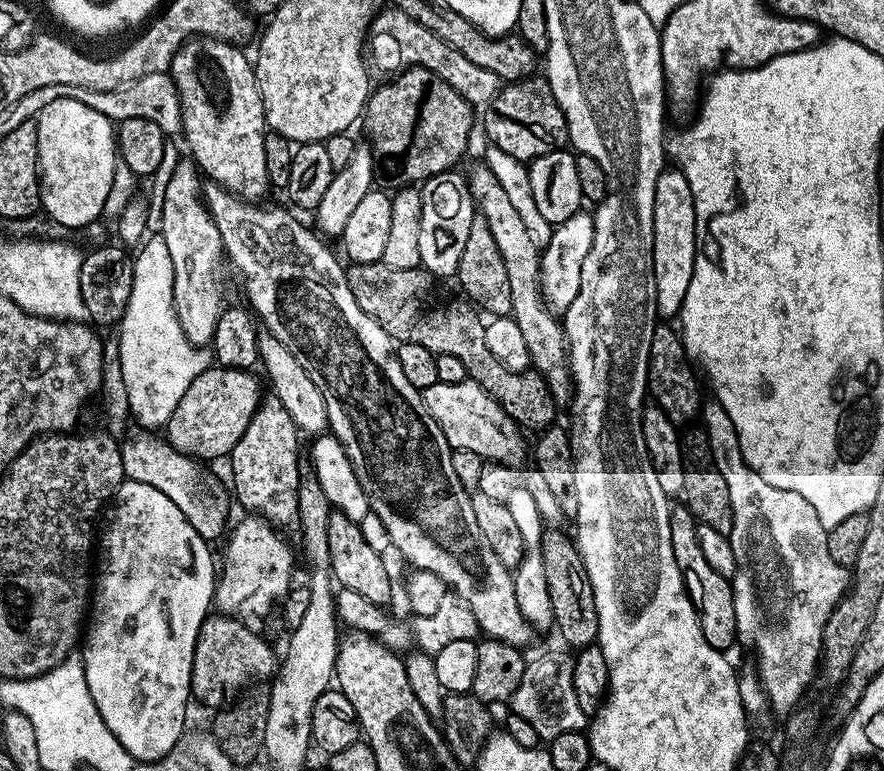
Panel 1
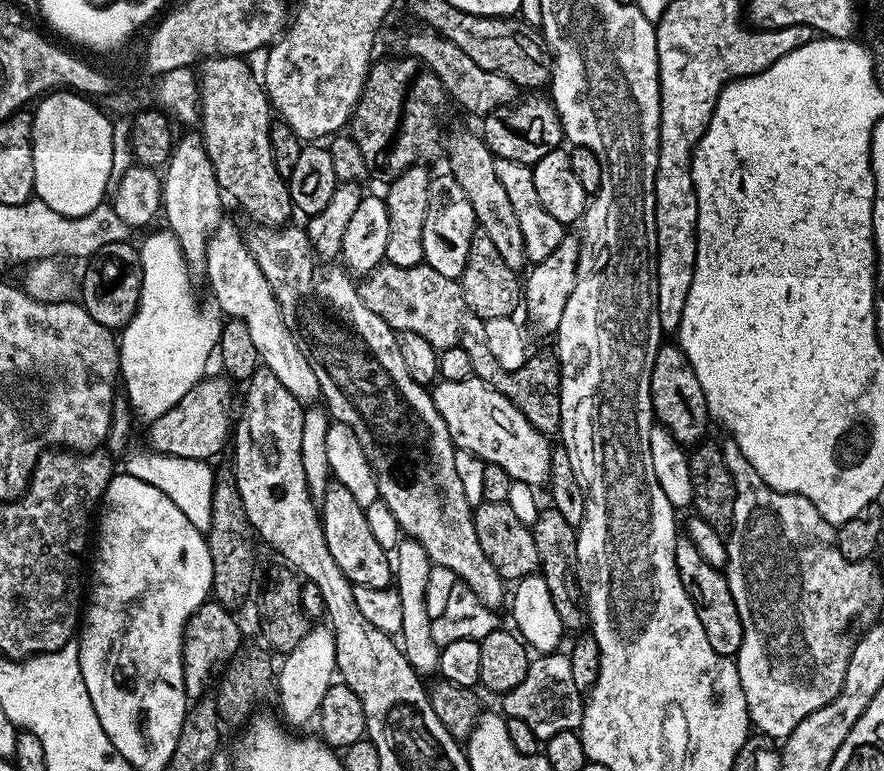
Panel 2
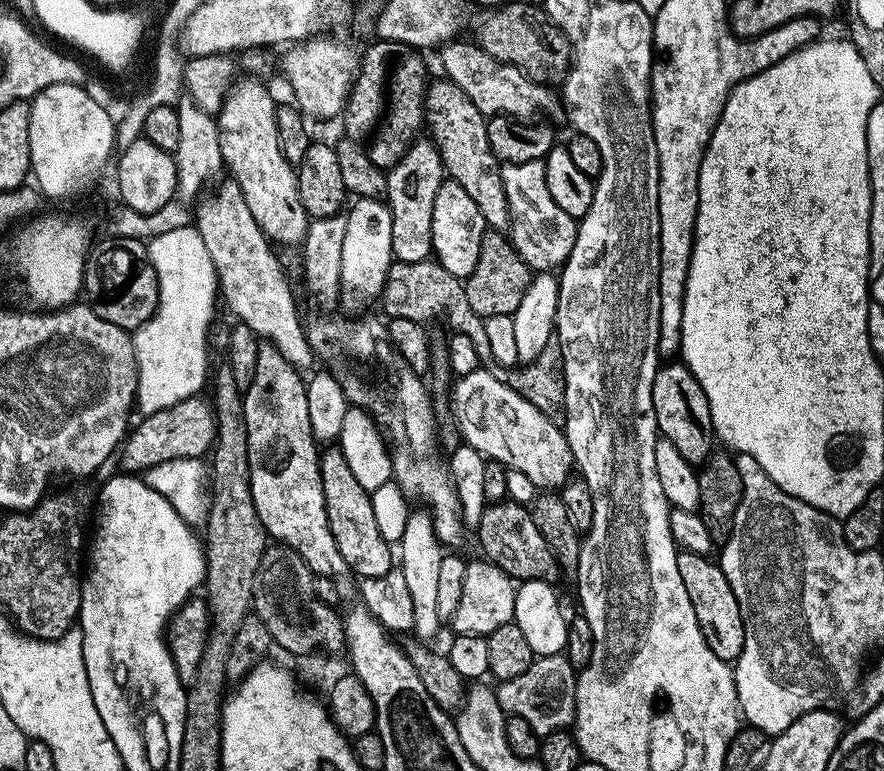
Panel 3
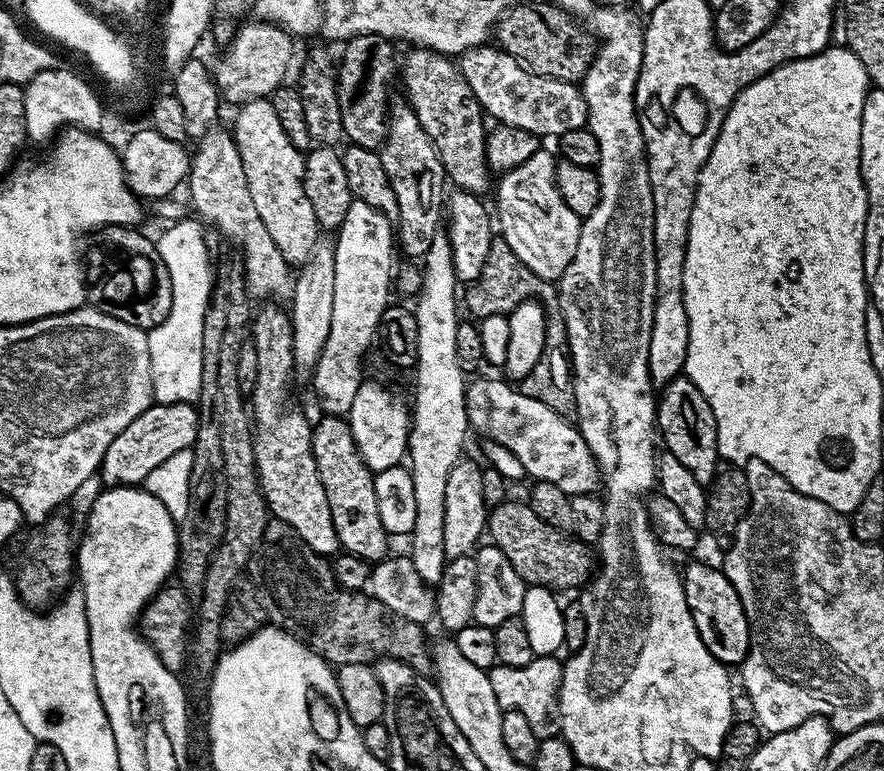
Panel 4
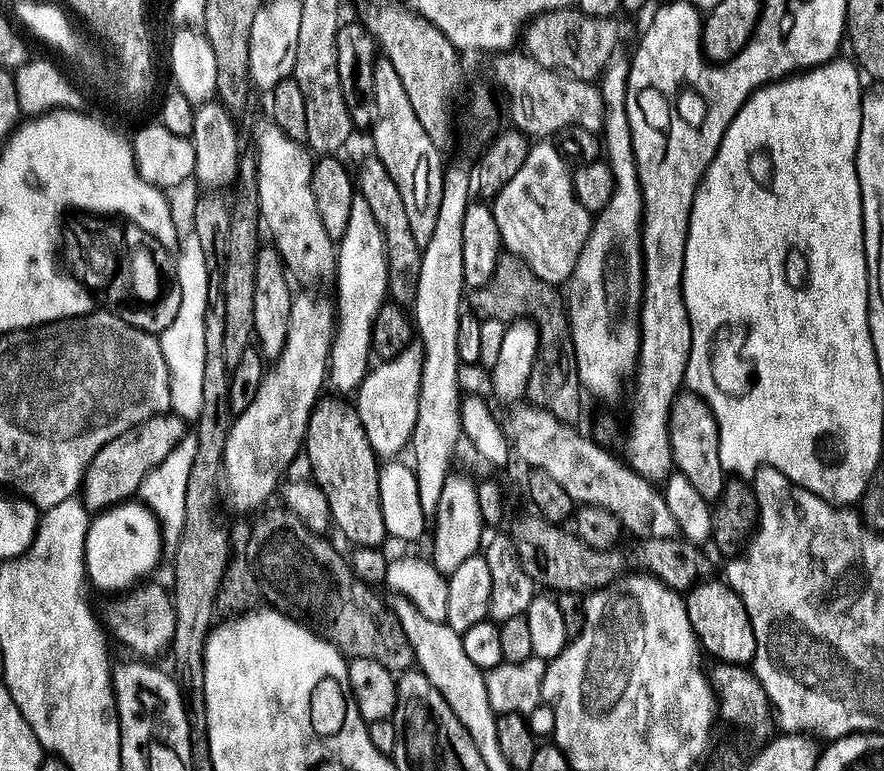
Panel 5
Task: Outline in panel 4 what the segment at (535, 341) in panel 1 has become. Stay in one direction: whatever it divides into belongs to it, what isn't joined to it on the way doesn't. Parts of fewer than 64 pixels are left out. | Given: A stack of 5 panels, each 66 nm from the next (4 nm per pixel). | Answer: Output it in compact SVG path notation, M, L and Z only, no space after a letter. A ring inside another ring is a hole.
M419 46L411 51L402 60L402 80L404 76L404 88L408 91L406 103L414 110L418 122L422 122L422 130L426 130L435 146L445 177L451 183L453 180L459 191L483 197L490 179L486 162L486 113L478 98L474 98L474 90L470 90L470 82L466 82L455 59Z

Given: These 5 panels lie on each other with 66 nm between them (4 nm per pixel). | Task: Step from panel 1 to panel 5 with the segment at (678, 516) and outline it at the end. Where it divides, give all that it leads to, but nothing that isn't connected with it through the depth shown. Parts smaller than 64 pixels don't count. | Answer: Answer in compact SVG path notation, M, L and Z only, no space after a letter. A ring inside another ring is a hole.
M705 578L694 588L688 589L684 605L690 618L690 626L703 651L717 661L728 664L751 665L756 653L754 630L746 614L742 598L723 579Z

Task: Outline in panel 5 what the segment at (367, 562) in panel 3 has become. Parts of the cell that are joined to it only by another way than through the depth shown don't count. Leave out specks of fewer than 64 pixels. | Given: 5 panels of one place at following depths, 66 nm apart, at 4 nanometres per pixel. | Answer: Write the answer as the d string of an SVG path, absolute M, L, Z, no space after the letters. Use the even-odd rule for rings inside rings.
M336 394L331 395L325 395L313 406L308 419L308 428L304 432L302 452L308 461L311 479L326 494L326 502L332 515L334 528L337 528L349 540L349 545L357 548L362 546L379 548L385 543L383 540L386 540L388 536L386 526L382 522L382 502L378 494L381 465L378 463L375 450L372 449L366 438L366 430L362 430L362 422L356 413L355 403L348 401L347 404L344 401L347 399Z

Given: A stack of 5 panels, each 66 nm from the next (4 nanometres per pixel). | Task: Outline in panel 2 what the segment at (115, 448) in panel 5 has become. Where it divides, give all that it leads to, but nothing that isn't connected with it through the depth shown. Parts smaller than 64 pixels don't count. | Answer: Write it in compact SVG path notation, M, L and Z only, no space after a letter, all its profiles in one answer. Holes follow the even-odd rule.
M223 375L211 376L197 382L172 409L147 425L147 447L151 451L161 452L164 456L208 462L211 461L211 456L216 456L223 450L227 440L229 443L230 433L234 428L231 388L233 385Z

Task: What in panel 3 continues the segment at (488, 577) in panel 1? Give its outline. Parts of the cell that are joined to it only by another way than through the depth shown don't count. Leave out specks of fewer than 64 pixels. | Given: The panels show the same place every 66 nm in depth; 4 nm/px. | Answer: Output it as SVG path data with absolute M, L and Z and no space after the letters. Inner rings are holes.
M320 316L317 320L307 321L308 345L312 347L313 357L320 360L325 369L342 386L344 397L349 405L361 408L376 421L381 433L386 437L392 453L392 480L409 498L428 499L432 525L441 545L456 544L464 536L466 525L460 514L460 503L456 486L452 482L452 473L448 470L445 453L440 453L440 444L436 441L436 412L432 409L432 400L424 389L421 377L402 358L392 341L388 339L385 321L376 316L364 316L361 320L347 320L344 316Z

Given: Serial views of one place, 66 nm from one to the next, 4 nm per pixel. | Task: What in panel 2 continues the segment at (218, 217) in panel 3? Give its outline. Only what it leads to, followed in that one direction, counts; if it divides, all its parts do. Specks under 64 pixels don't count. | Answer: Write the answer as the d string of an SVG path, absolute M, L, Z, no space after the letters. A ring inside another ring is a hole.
M221 222L212 231L208 239L204 272L208 276L208 284L212 287L211 299L216 300L221 313L225 317L241 320L250 326L250 335L258 350L263 365L298 398L300 403L308 406L321 399L318 374L314 374L314 366L308 361L308 353L304 351L296 338L295 332L288 327L280 308L276 305L276 297L272 295L272 287L260 272L256 259L248 251L245 237L234 225Z

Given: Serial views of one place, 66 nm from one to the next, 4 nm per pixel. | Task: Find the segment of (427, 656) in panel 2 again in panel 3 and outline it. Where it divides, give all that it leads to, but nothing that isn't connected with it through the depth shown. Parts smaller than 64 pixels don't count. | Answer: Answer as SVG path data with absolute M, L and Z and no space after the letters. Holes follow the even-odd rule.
M413 511L406 522L406 530L398 541L398 568L405 575L407 589L413 603L414 632L420 635L421 637L417 637L424 642L432 642L428 640L434 639L436 631L442 627L438 614L438 566L442 566L444 557L445 553L436 536L431 515L427 511Z

